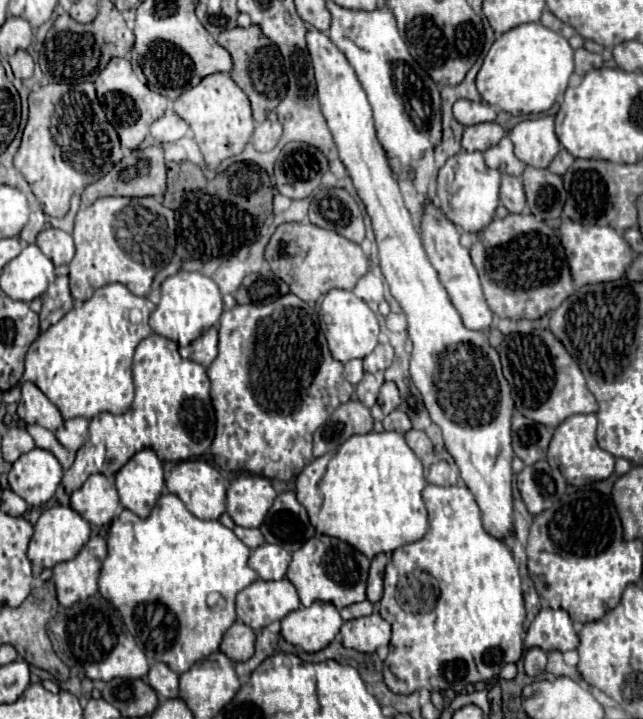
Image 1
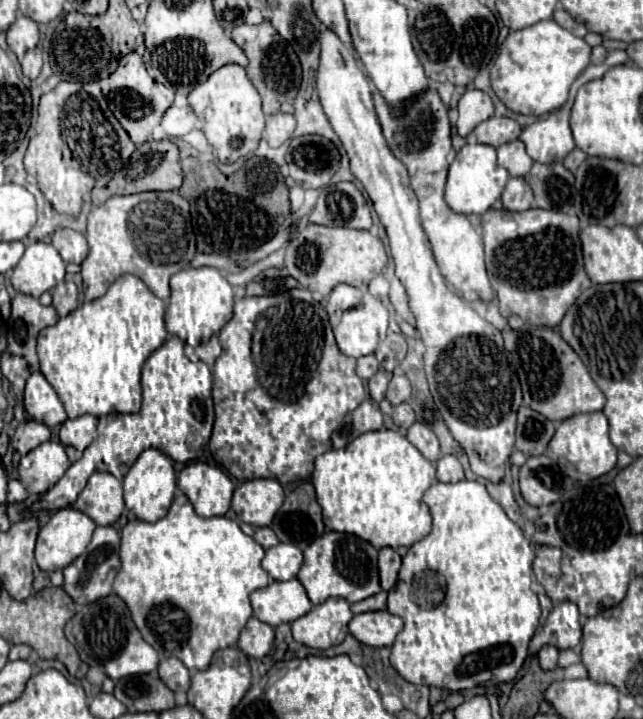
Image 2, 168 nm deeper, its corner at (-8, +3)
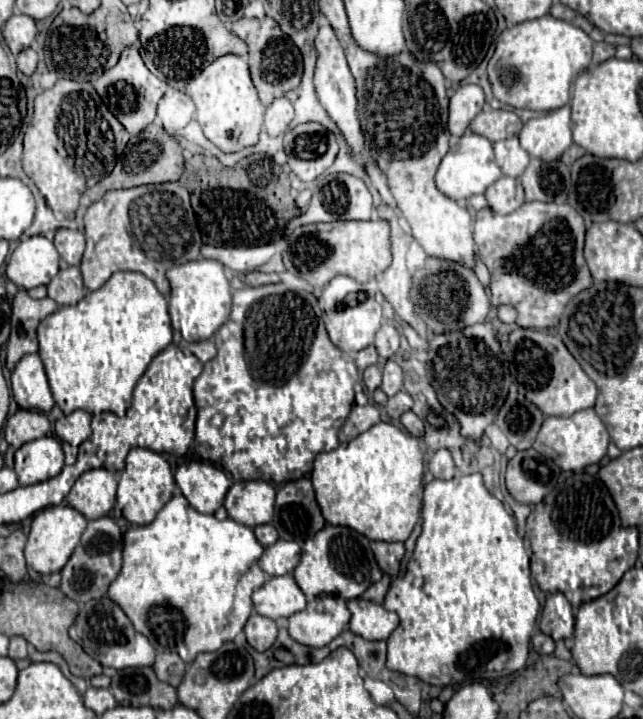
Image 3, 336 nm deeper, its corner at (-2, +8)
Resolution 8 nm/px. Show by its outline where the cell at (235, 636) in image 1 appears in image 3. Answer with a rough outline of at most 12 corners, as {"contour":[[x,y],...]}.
{"contour":[[252,614],[244,626],[248,644],[264,652],[276,636],[272,618]]}

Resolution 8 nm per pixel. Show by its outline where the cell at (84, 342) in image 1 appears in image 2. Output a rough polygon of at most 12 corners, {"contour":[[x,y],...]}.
{"contour":[[122,275],[40,331],[70,419],[140,411],[166,303]]}

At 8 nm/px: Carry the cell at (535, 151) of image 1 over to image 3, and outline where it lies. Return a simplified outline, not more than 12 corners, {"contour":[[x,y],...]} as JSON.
{"contour":[[570,106],[528,120],[530,156],[558,160],[572,144]]}

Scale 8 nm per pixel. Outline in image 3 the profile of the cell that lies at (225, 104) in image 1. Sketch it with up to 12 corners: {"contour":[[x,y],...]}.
{"contour":[[226,54],[188,82],[222,152],[258,144],[264,106],[248,58]]}

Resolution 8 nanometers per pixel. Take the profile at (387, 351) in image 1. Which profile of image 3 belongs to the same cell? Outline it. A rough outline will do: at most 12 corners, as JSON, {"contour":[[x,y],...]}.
{"contour":[[382,324],[374,346],[382,360],[400,348],[400,332],[394,324]]}

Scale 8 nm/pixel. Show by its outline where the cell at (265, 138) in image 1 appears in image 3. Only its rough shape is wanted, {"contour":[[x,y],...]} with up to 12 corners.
{"contour":[[278,98],[266,110],[264,126],[270,136],[288,130],[294,108]]}

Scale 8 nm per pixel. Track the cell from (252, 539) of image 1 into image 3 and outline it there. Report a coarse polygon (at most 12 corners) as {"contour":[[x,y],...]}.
{"contour":[[272,524],[256,526],[254,534],[262,546],[278,540]]}

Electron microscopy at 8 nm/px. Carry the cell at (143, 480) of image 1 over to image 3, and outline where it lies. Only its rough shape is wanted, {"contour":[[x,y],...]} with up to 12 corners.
{"contour":[[134,448],[118,482],[118,506],[146,526],[172,498],[166,458]]}

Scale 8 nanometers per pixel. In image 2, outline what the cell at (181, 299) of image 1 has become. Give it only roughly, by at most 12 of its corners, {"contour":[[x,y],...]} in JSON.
{"contour":[[214,267],[170,279],[166,331],[196,347],[232,317]]}

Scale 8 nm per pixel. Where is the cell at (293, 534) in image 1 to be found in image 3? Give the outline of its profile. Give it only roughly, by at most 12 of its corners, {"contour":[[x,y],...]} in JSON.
{"contour":[[308,478],[278,490],[272,524],[306,542],[326,526]]}

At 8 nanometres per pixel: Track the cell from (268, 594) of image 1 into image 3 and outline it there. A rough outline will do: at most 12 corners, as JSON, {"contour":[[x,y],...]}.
{"contour":[[292,574],[270,578],[252,594],[256,612],[272,620],[306,608]]}

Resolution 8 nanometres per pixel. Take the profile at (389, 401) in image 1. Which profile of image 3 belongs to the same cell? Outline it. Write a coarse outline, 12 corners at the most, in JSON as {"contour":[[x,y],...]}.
{"contour":[[390,358],[384,364],[382,388],[388,396],[402,390],[402,368]]}

